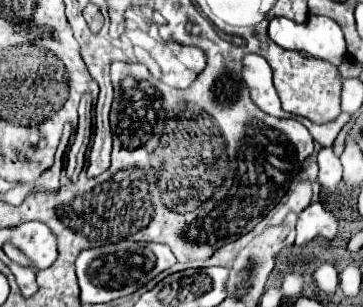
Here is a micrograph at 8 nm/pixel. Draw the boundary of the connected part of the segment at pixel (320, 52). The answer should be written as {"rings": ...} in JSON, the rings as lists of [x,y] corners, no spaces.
{"rings":[[[285,17],[271,19],[269,37],[283,49],[305,51],[307,55],[333,65],[347,59],[347,47],[341,27],[329,17],[309,17],[305,23],[295,23]]]}

